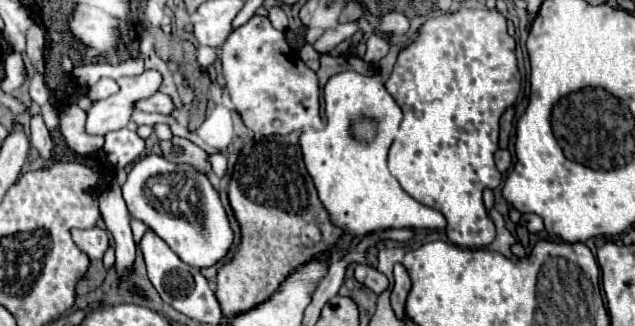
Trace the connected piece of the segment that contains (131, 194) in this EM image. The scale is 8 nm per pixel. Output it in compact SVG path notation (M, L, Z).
M147 155L145 161L147 163L137 163L137 171L133 165L123 183L123 199L131 217L143 221L191 267L203 269L221 261L233 243L233 231L209 179L189 165L175 165L157 155Z

